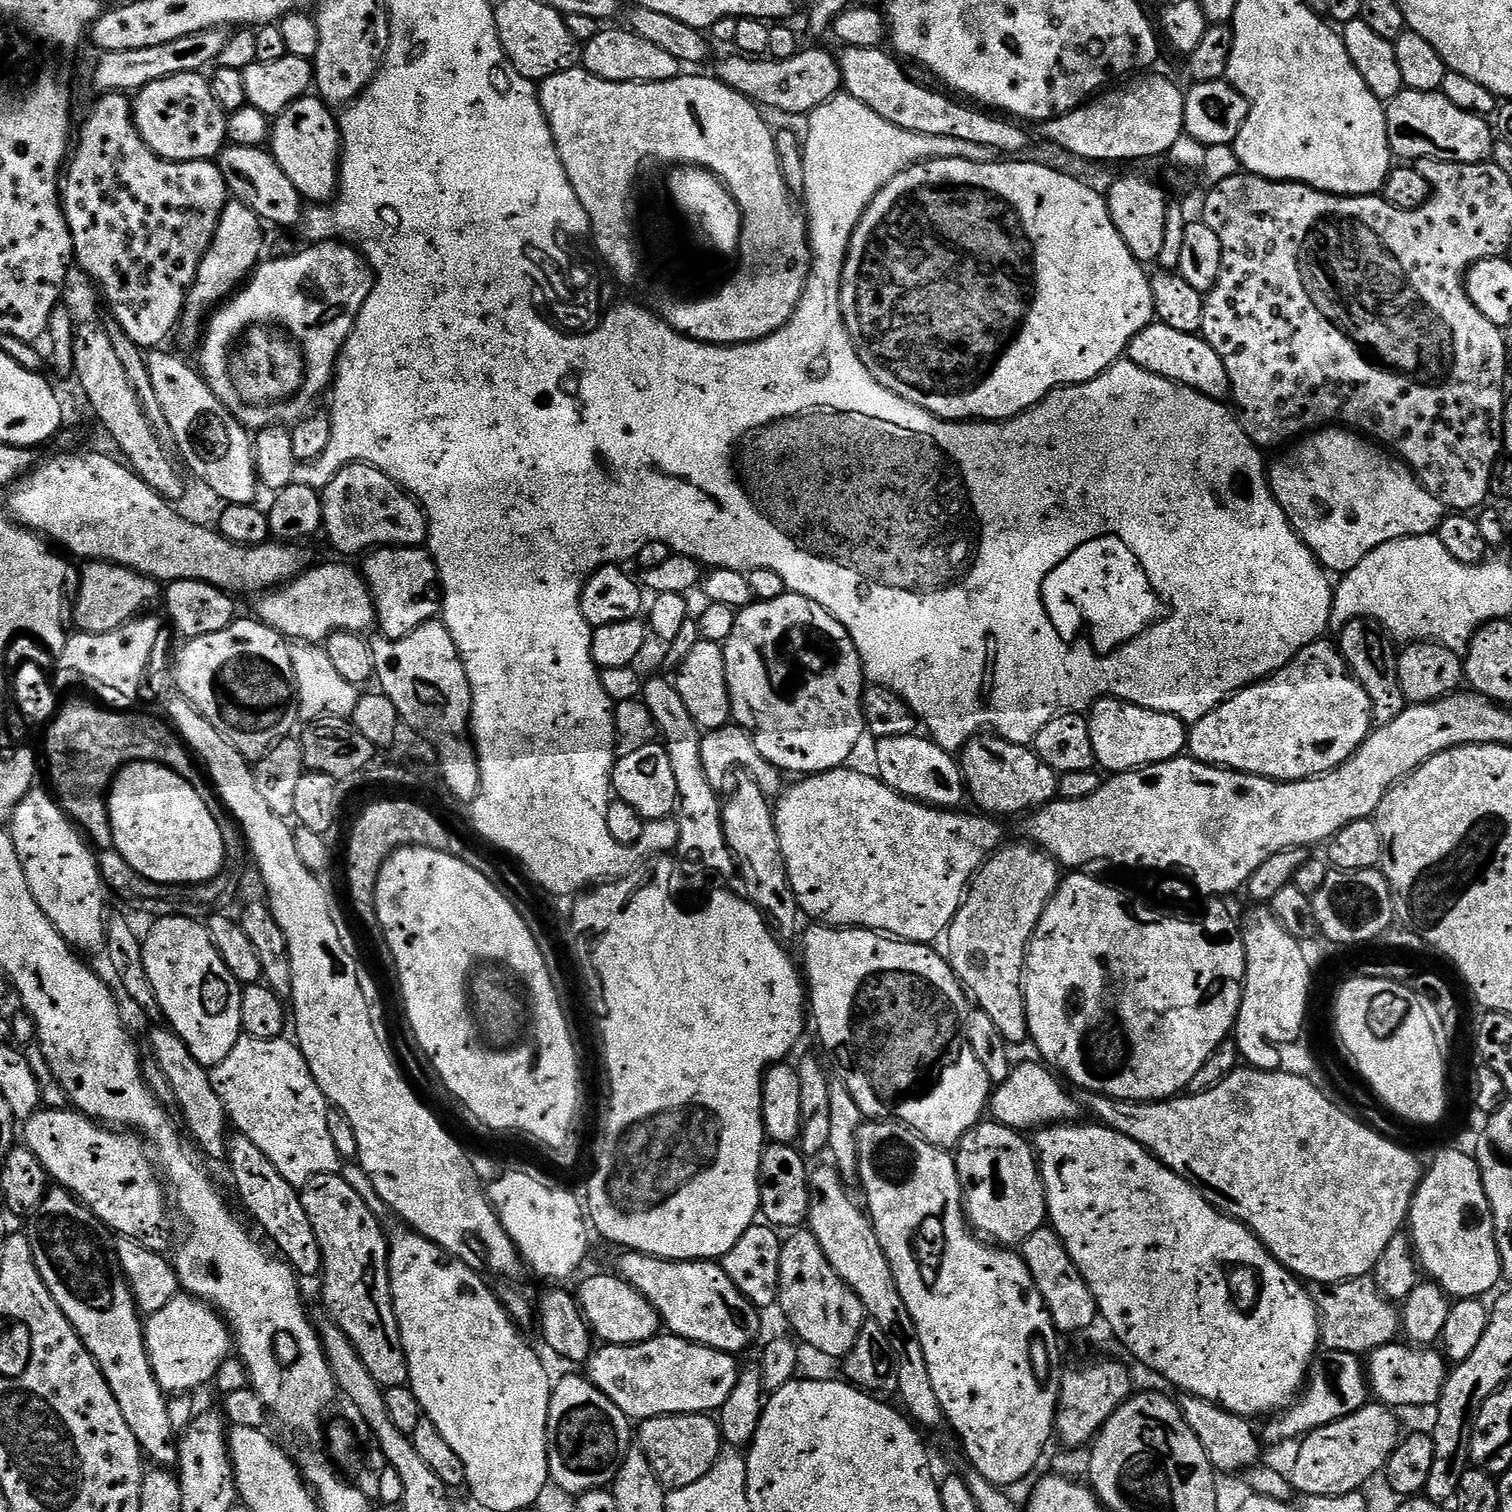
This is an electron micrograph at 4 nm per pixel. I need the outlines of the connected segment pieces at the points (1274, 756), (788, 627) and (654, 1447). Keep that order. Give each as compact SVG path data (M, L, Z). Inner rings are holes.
M1327 639L1315 640L1310 646L1306 646L1300 653L1292 659L1282 670L1272 673L1265 680L1259 680L1257 684L1251 684L1249 688L1243 688L1240 692L1235 692L1228 697L1223 704L1218 705L1206 718L1199 720L1197 724L1188 728L1187 751L1192 759L1200 760L1203 764L1211 764L1217 768L1230 768L1233 772L1246 772L1250 776L1264 776L1268 780L1308 780L1312 776L1321 776L1323 772L1333 772L1339 764L1344 764L1362 746L1362 742L1373 731L1374 721L1372 719L1372 703L1366 694L1364 687L1356 681L1352 675L1348 663L1344 660L1344 655L1340 652L1335 643L1327 644Z
M785 594L773 600L753 602L748 607L737 611L734 630L722 647L724 650L725 678L728 683L729 702L732 704L731 719L751 734L758 754L762 754L762 758L766 758L766 762L770 762L784 774L789 774L788 772L815 774L817 772L829 772L831 768L843 768L851 761L848 759L851 758L852 751L859 746L860 739L866 736L864 711L862 710L862 698L866 687L864 667L860 661L858 650L850 638L850 634L822 606L818 606L818 602L795 594Z
M695 1412L677 1416L655 1416L638 1424L638 1444L648 1455L650 1466L665 1489L685 1488L716 1465L722 1451L719 1423L711 1415Z

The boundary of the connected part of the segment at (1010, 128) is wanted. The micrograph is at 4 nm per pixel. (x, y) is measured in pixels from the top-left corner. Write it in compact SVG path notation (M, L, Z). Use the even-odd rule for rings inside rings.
M850 45L841 47L840 50L838 59L843 91L849 96L858 98L862 106L870 106L874 114L885 118L900 129L914 133L965 139L974 145L990 146L1006 156L1015 152L1016 140L1020 139L1022 134L1013 121L1000 116L996 118L992 116L993 113L968 104L964 106L944 96L946 94L943 91L936 92L914 82L900 68L898 64L900 62L886 50L885 53L883 47Z

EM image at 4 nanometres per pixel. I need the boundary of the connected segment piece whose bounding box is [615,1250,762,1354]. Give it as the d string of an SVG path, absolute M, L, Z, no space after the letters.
M624 1250L619 1253L620 1261L617 1262L615 1271L618 1273L621 1280L626 1281L630 1286L634 1286L639 1290L646 1299L651 1300L656 1307L656 1312L659 1313L663 1327L667 1329L671 1335L680 1336L684 1340L692 1340L696 1344L705 1344L711 1348L717 1348L719 1352L730 1352L733 1354L740 1354L743 1348L748 1348L760 1336L760 1316L762 1316L761 1309L756 1305L751 1304L746 1297L738 1290L738 1286L734 1286L734 1282L730 1282L730 1278L724 1273L723 1267L719 1263L709 1262L707 1260L663 1260L657 1256L645 1256L643 1252L634 1252L631 1250Z

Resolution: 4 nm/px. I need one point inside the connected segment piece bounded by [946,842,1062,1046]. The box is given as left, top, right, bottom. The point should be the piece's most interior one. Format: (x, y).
(988, 939)

